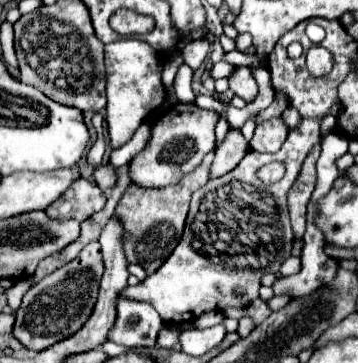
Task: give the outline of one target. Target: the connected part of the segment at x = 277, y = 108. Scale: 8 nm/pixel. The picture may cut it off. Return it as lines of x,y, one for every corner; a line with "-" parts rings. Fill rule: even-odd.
275,95
275,101
265,109
265,111
261,111
259,115
256,117
256,123
260,123
262,121
267,121
267,119
273,119
273,117
279,117
285,109
287,109
287,101
285,101
285,97
277,97

